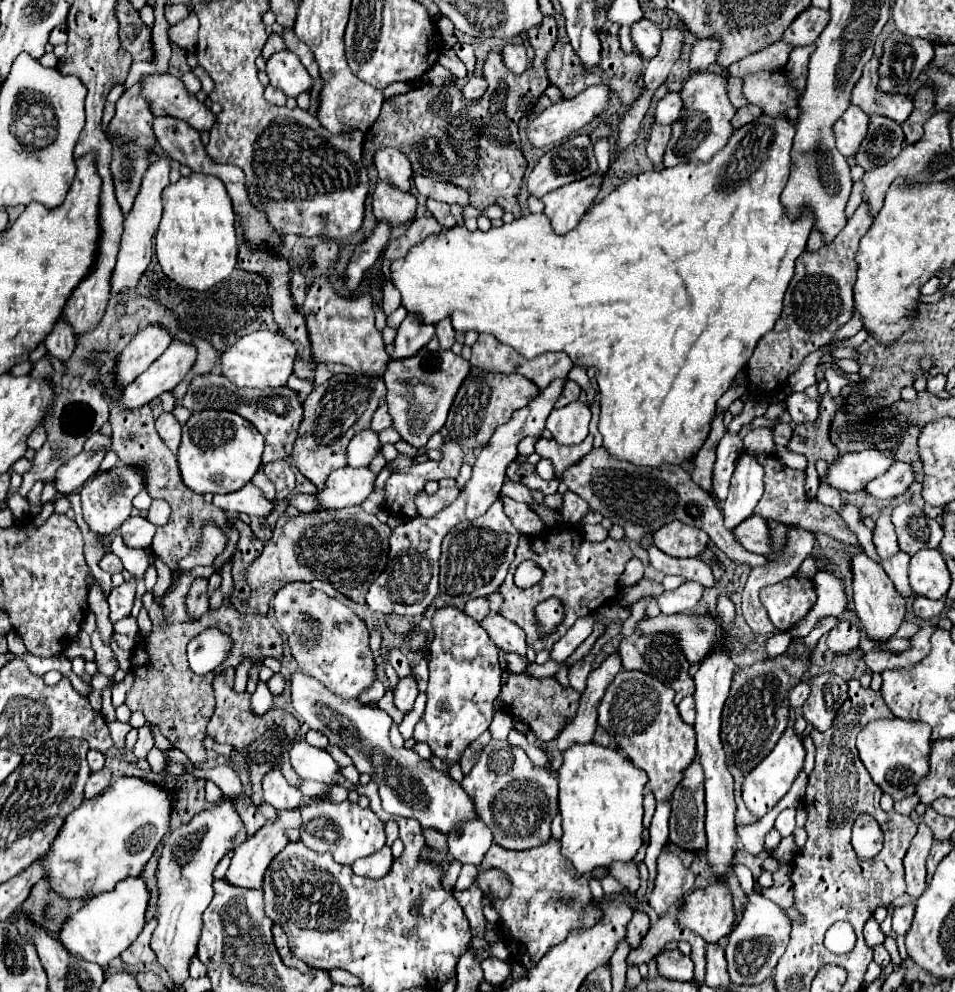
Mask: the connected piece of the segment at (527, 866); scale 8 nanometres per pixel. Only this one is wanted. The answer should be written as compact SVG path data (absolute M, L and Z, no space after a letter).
M556 838L530 850L506 850L492 844L480 866L502 868L512 880L510 898L494 902L494 908L504 922L502 932L512 956L526 968L532 968L552 944L564 942L570 930L588 928L598 922L600 912L592 906L590 880L604 878L608 870L598 868L598 872L590 872L590 876L574 876L574 868L570 868L570 860L562 856L560 840Z

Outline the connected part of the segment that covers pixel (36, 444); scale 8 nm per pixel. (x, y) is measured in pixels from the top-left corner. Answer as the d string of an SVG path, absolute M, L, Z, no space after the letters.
M42 424L34 430L34 434L30 434L30 438L28 438L28 446L30 448L34 448L34 450L38 450L38 448L42 448L42 444L46 442L46 428L42 428Z

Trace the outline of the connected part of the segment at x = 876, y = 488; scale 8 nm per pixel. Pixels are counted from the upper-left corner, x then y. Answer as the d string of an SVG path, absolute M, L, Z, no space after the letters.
M898 462L884 476L874 478L866 486L866 492L880 500L892 500L892 498L904 494L910 488L910 484L914 482L914 478L916 478L916 472L914 472L912 464Z

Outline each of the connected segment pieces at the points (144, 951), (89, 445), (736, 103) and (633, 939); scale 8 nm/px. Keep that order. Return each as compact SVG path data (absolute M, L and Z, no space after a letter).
M156 916L148 920L148 924L144 926L142 934L138 936L138 940L134 940L134 944L130 944L130 948L126 948L126 952L122 952L122 962L126 964L150 964L150 962L156 962L156 956L154 956L154 950L150 948L150 940L152 940L152 932L156 928Z
M96 432L94 436L90 436L86 440L84 450L100 450L100 448L106 448L106 446L110 446L110 438L106 438L106 436L102 436L102 434Z
M730 78L728 80L728 98L734 108L740 108L746 104L746 96L742 92L742 78Z
M634 912L630 924L628 924L628 934L626 934L626 942L636 948L640 944L640 940L646 936L650 928L650 916L646 912Z

